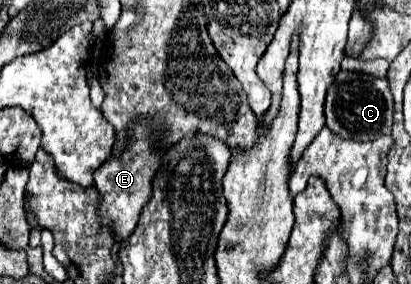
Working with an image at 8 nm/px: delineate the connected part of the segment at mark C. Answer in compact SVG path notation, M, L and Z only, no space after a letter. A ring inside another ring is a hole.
M341 71L327 91L325 117L327 127L341 139L373 141L381 135L389 135L393 125L393 97L387 79L357 71Z

